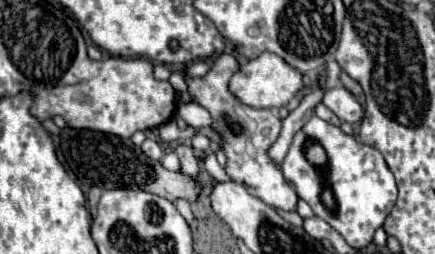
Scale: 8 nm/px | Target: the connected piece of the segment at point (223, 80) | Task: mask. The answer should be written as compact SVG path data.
M223 52L217 56L215 64L211 66L211 70L201 76L201 78L189 78L185 74L185 82L187 82L187 90L193 98L193 102L197 102L199 106L203 106L213 122L211 128L221 136L223 140L223 152L227 156L227 164L225 164L225 172L235 180L235 182L243 182L247 186L247 190L261 198L265 204L281 208L281 210L295 210L297 206L297 194L291 188L289 182L285 182L281 166L277 166L271 158L269 158L269 146L273 146L273 142L277 140L277 134L281 132L281 120L279 116L275 116L271 110L257 110L251 108L243 102L239 102L231 92L229 92L229 78L239 70L239 62L233 54Z

